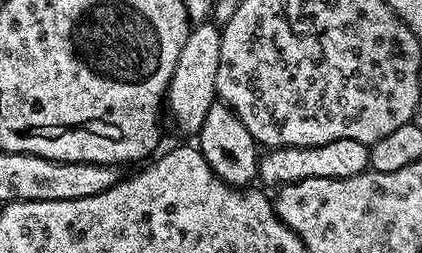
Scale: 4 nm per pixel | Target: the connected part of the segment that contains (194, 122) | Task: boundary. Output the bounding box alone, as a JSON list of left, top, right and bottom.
[165,22,221,137]

